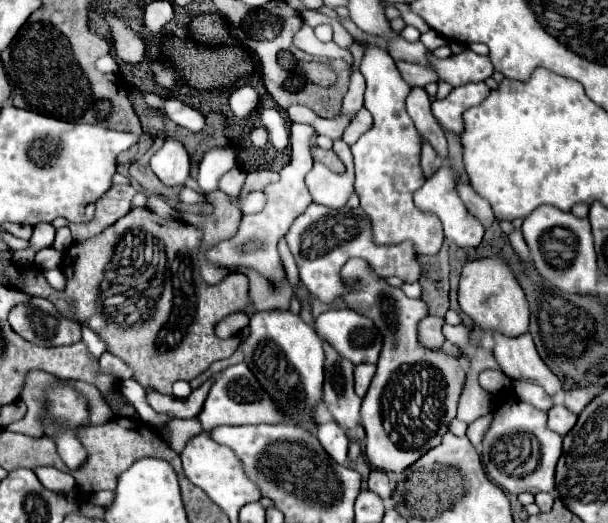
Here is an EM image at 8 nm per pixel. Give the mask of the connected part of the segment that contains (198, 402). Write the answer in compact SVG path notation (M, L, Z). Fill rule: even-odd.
M214 378L209 379L193 390L187 398L175 398L175 396L163 396L159 392L147 392L147 402L157 414L169 414L171 418L195 418L201 412L201 406L207 398L209 386Z

